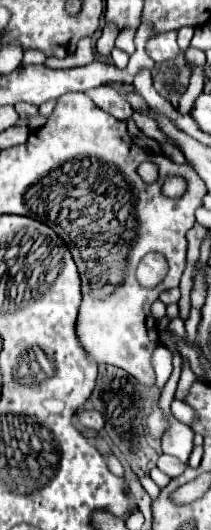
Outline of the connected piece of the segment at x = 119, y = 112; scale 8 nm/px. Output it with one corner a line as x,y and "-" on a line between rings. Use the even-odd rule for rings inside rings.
100,86
100,88
94,88
94,90
88,90
86,96
98,106
102,108
104,112
112,114
114,118
118,120
130,120
132,118
132,106
130,104
124,104
124,100
120,100
116,96
116,92
112,92
112,86

